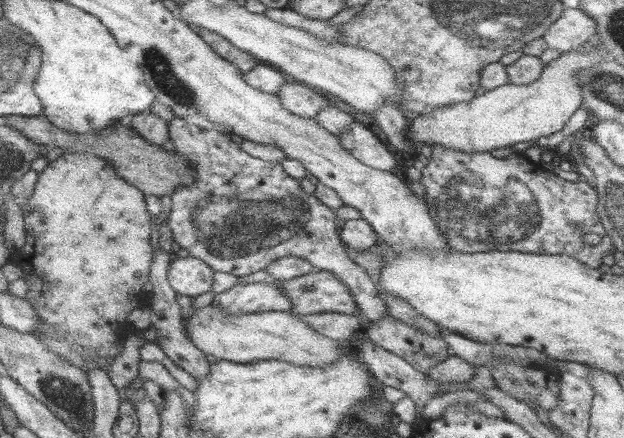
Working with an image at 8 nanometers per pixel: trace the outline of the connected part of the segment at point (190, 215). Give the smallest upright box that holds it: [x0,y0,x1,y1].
[167,117,387,321]

